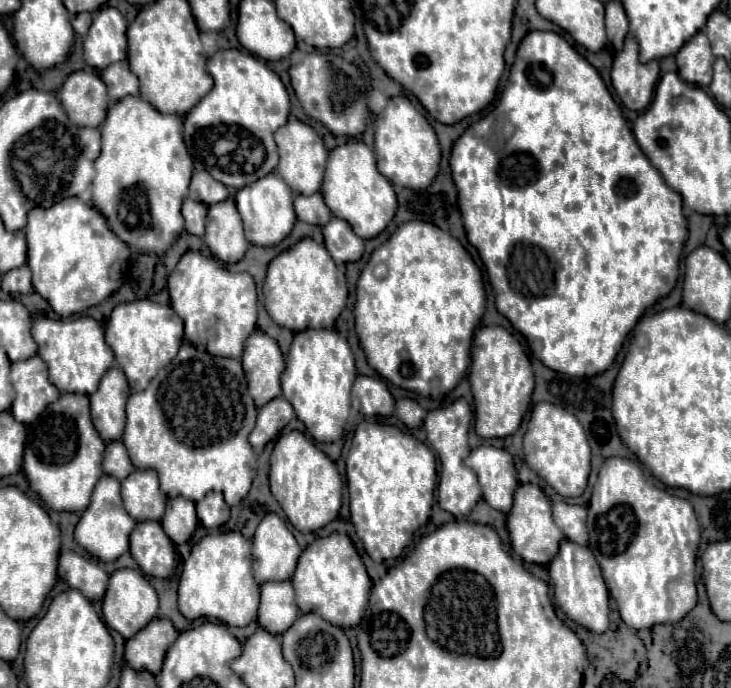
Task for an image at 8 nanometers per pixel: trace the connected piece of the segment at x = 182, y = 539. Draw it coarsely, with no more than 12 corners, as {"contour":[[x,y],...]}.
{"contour":[[177,496],[167,502],[161,526],[175,544],[197,528],[195,502]]}

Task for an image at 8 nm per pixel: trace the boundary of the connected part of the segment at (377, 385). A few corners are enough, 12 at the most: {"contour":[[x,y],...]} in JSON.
{"contour":[[357,376],[365,416],[391,416],[395,400],[385,380]]}

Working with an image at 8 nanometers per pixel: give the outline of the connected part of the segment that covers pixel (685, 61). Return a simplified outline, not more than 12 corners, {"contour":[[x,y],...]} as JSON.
{"contour":[[703,32],[675,54],[679,78],[709,86],[715,56]]}

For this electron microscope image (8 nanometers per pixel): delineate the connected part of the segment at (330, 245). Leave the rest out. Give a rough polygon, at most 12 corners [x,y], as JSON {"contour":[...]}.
{"contour":[[349,222],[323,226],[325,248],[337,264],[363,256],[363,240]]}

